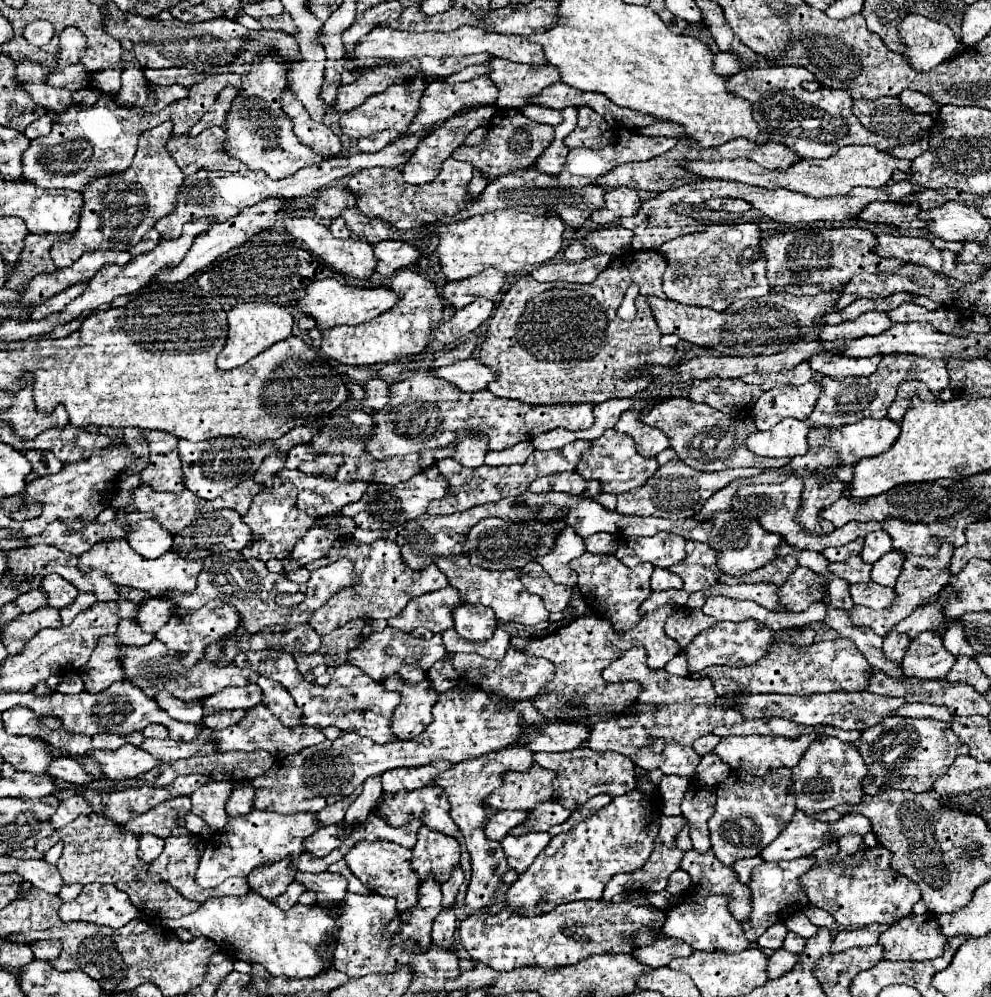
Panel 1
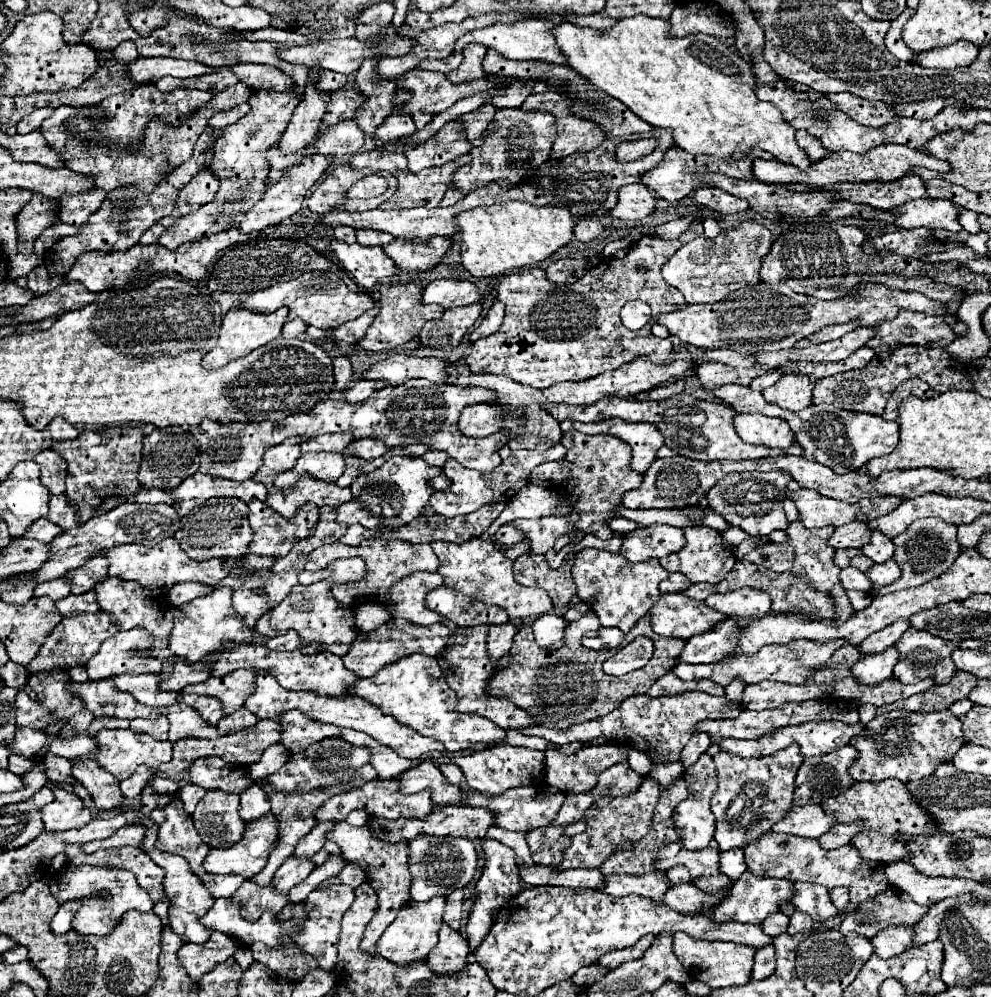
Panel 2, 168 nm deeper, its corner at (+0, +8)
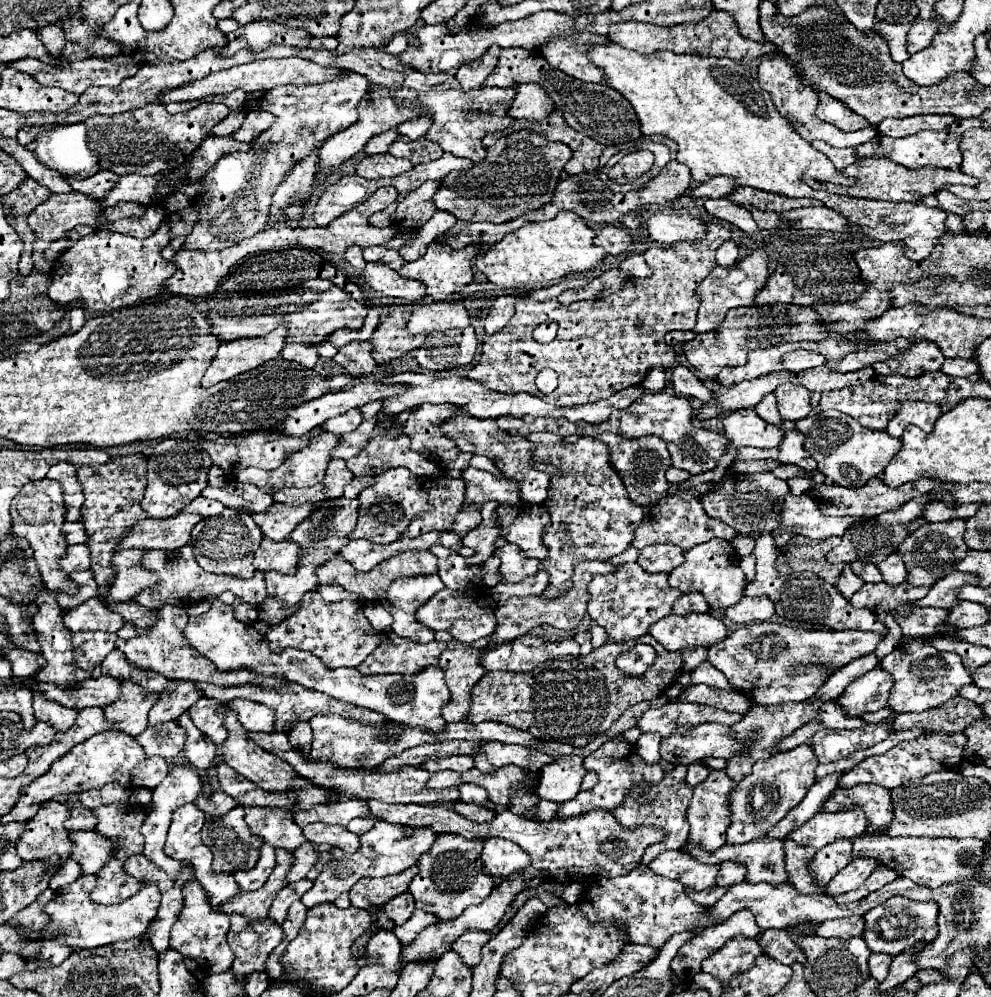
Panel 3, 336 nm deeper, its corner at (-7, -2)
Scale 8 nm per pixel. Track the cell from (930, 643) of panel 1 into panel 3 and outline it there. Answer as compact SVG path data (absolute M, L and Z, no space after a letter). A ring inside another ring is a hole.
M918 641L896 647L892 653L888 653L882 659L880 667L888 671L894 679L888 705L896 713L904 713L904 711L920 713L920 711L938 707L940 703L946 703L948 699L956 697L956 691L960 687L972 683L970 671L964 669L956 653L942 653L942 651L936 651L932 645L922 645Z

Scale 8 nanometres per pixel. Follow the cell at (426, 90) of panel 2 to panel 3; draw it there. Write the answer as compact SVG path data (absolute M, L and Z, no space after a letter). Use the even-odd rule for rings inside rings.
M524 83L518 87L516 99L508 115L514 119L528 119L528 121L542 121L554 111L554 101L550 95L536 83Z

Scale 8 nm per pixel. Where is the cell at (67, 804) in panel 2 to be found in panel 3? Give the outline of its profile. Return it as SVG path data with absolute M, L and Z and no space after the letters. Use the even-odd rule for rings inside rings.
M46 801L38 813L26 823L24 833L18 837L16 851L24 861L48 859L52 855L68 855L68 831L64 831L64 819L68 807L58 801Z

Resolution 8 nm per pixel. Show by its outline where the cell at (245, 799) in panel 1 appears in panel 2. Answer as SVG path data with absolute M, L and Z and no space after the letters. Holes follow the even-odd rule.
M251 783L245 793L241 793L241 805L239 805L239 817L243 821L251 821L261 817L261 813L267 813L271 809L269 797L265 789L259 783Z

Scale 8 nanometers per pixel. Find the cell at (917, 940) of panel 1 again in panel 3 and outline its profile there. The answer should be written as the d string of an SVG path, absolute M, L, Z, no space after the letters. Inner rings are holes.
M872 953L870 955L870 975L876 979L876 981L884 981L886 975L888 975L888 969L890 969L890 961L892 957L890 955L884 955L884 953Z

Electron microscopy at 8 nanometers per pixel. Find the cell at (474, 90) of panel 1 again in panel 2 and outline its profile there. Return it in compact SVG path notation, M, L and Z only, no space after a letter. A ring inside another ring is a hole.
M469 45L469 47L465 47L465 51L463 51L463 63L455 71L449 71L447 79L451 83L469 83L469 81L487 77L487 73L483 71L485 51L487 49L483 45Z

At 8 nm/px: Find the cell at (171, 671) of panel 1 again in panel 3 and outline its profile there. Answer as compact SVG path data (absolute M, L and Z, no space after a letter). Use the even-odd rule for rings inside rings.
M236 699L228 703L232 707L232 711L236 711L240 723L248 729L248 731L258 731L258 733L272 733L274 731L274 711L254 703L254 701L244 701L244 699Z

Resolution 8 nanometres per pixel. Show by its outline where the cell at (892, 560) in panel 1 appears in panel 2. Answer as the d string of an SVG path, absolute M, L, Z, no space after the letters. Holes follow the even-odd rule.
M889 559L889 561L885 561L885 563L875 563L865 575L869 575L871 581L873 581L873 587L879 589L881 585L893 583L893 581L901 575L901 569L899 569L899 565L895 563L895 559Z

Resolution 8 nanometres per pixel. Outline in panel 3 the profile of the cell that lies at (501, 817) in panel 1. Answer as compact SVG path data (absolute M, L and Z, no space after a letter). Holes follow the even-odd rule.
M376 821L376 825L368 833L360 835L360 849L356 853L344 853L342 849L330 851L330 855L332 855L330 863L324 865L324 869L318 875L318 879L314 881L312 889L302 897L302 903L308 909L316 907L320 903L332 903L336 897L350 891L352 885L364 877L384 877L384 875L400 873L400 871L416 865L420 855L426 853L434 841L436 841L436 833L428 827L412 829L412 827L392 825L386 821ZM406 833L412 833L412 835L406 835Z

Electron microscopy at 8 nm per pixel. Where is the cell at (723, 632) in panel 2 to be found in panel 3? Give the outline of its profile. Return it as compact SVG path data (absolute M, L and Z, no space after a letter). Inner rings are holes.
M684 647L680 649L680 655L682 655L682 661L684 661L684 669L686 671L692 671L694 667L698 667L700 663L706 661L706 647Z

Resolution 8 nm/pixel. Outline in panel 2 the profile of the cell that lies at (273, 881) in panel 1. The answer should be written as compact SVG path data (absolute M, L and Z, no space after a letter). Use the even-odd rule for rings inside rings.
M245 879L241 889L237 889L237 895L233 897L241 897L241 901L245 901L245 909L241 909L241 913L245 913L245 917L249 919L257 919L261 915L261 909L281 911L289 903L289 895L279 893L273 883L259 887L251 879Z

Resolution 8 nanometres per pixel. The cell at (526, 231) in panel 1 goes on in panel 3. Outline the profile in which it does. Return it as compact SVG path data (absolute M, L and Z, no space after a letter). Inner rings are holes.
M566 211L552 221L526 223L518 231L506 235L500 243L492 245L482 257L476 259L476 267L498 287L540 289L572 273L588 273L600 267L608 253L592 243L594 237L596 231L592 227L588 227L576 213Z

